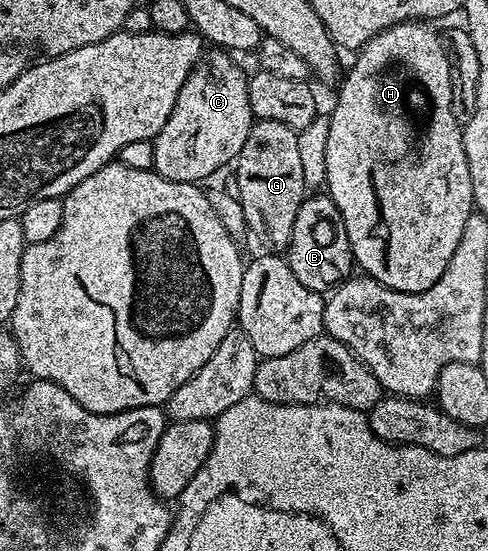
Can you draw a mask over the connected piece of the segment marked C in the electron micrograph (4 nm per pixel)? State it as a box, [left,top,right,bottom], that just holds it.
[151,49,255,184]

